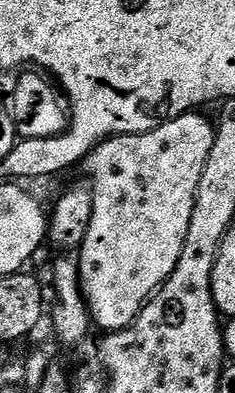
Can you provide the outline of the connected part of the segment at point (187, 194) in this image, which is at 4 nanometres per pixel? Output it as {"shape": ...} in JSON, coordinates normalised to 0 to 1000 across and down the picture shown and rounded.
{"shape":[[[834,282],[787,288],[757,305],[706,305],[681,316],[655,336],[613,336],[570,346],[477,346],[413,369],[353,410],[353,427],[379,435],[374,466],[396,481],[396,552],[387,555],[387,585],[370,585],[370,606],[336,634],[336,669],[345,674],[345,746],[362,753],[362,774],[379,784],[379,799],[400,827],[413,824],[451,847],[502,845],[549,835],[583,817],[583,802],[634,768],[638,753],[698,723],[702,712],[736,695],[762,656],[779,646],[779,616],[796,606],[796,585],[813,575],[813,534],[830,534],[830,504],[847,483],[847,453],[864,453],[864,422],[881,422],[881,402],[898,392],[915,316],[872,295],[838,295]]]}

